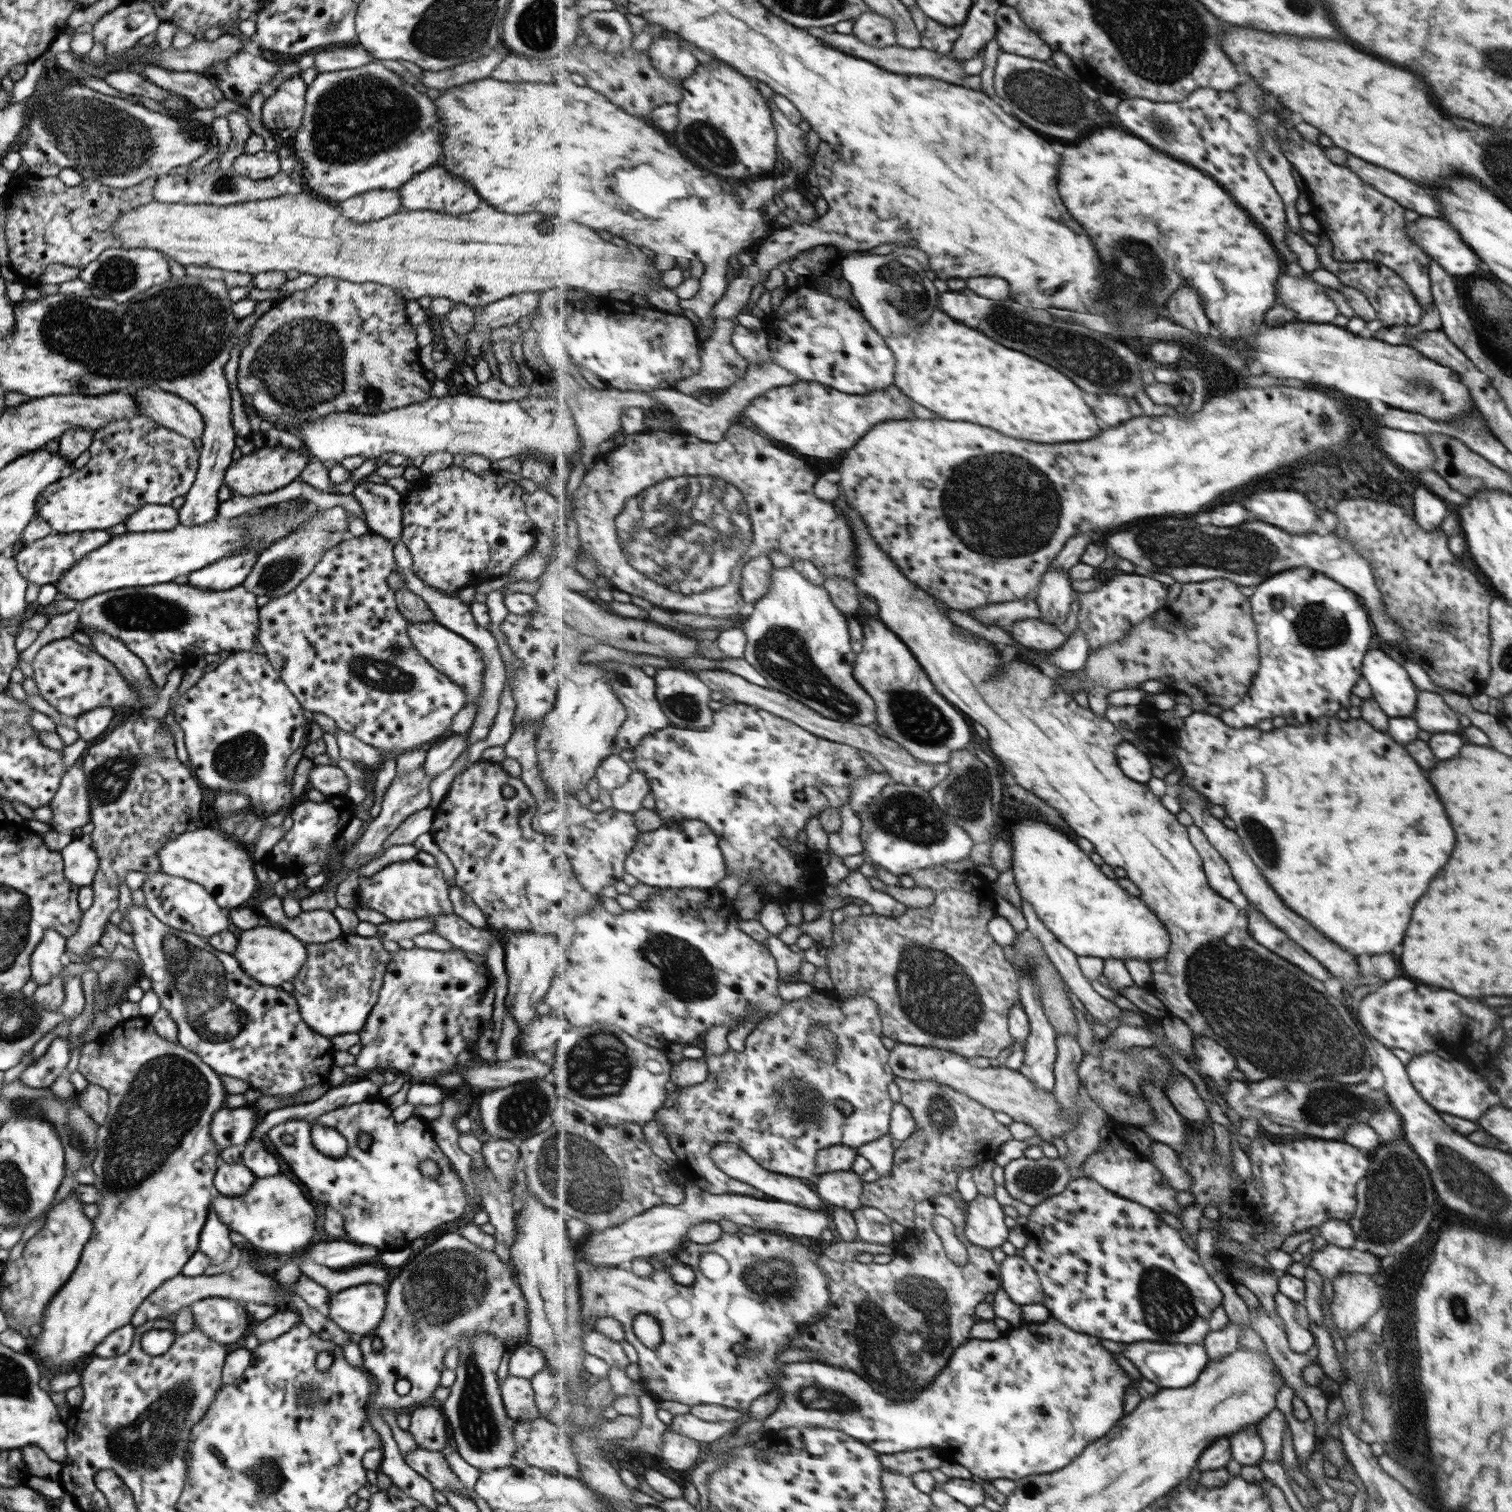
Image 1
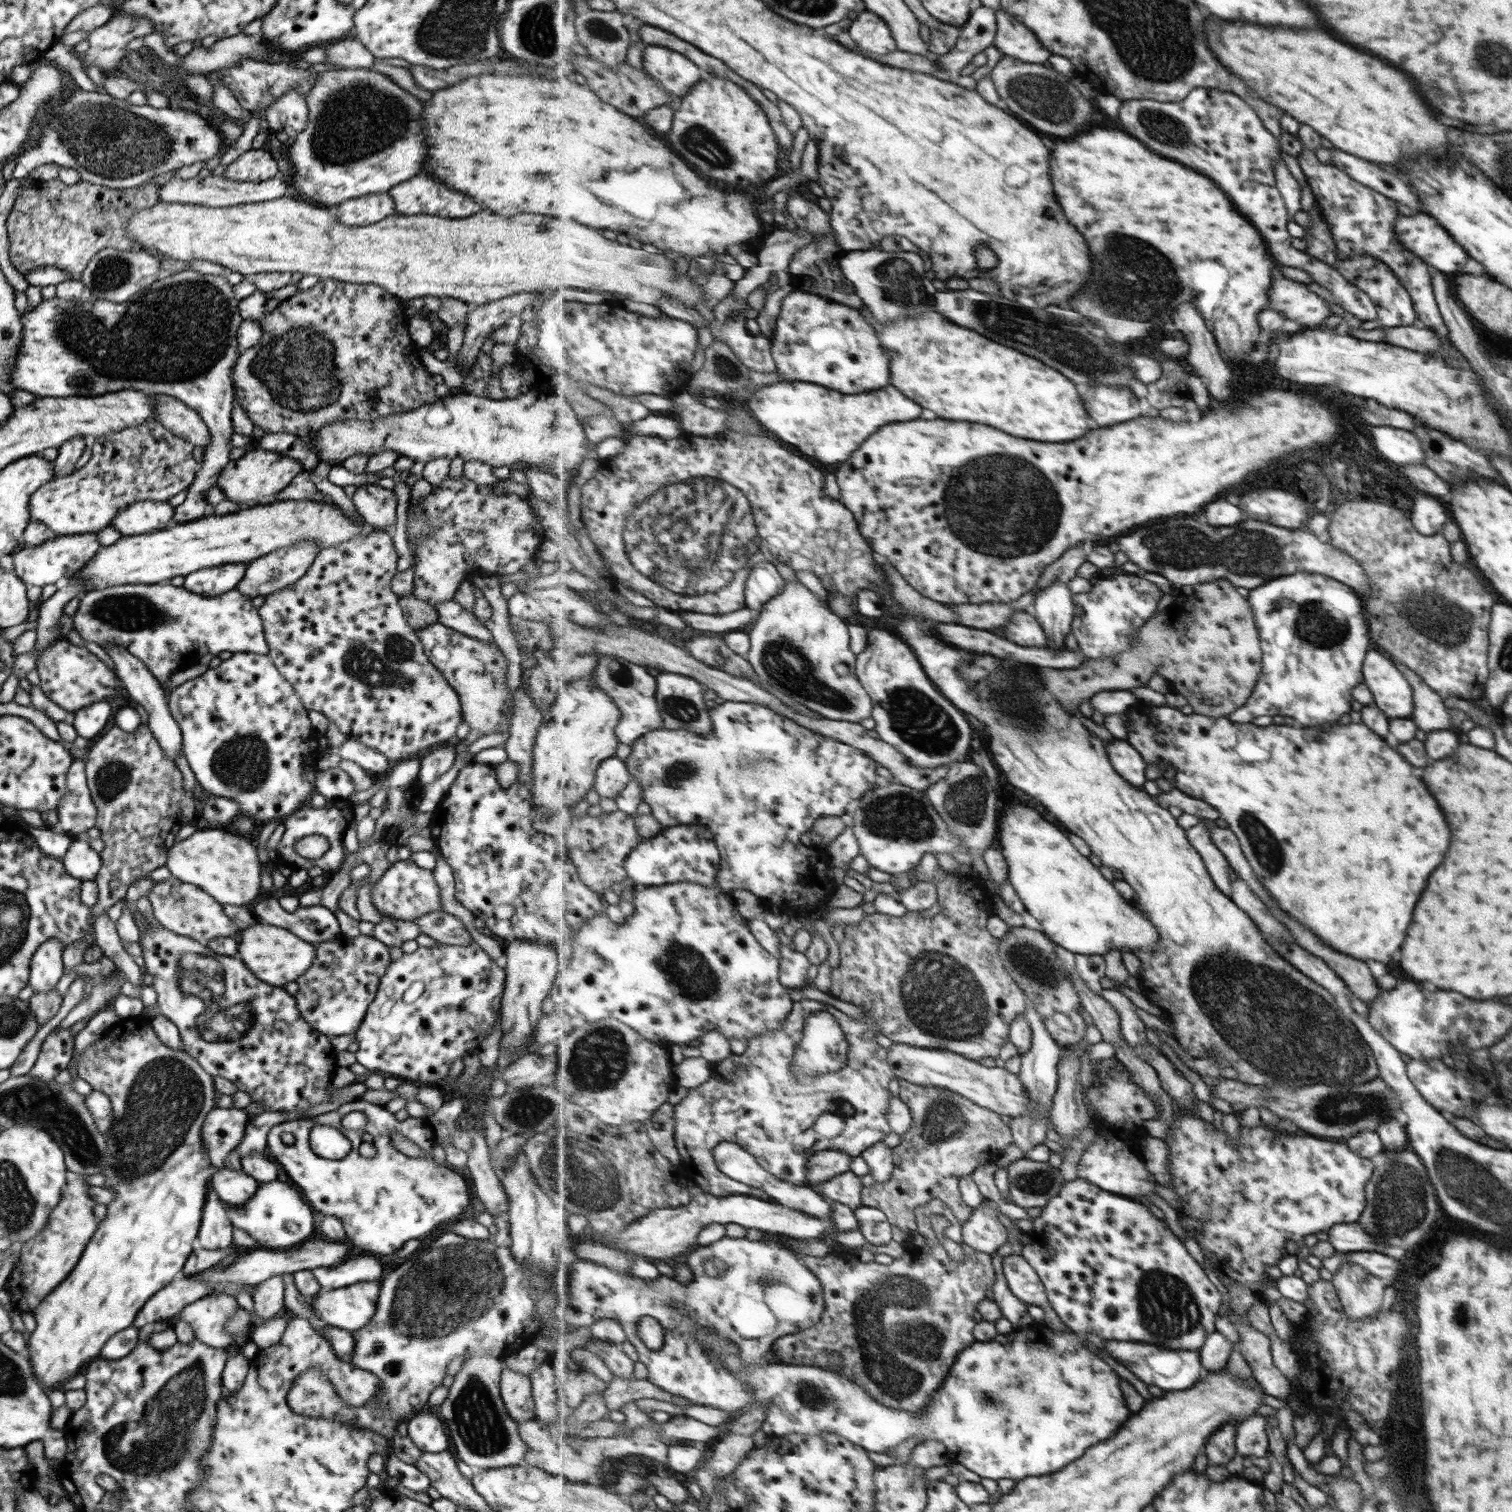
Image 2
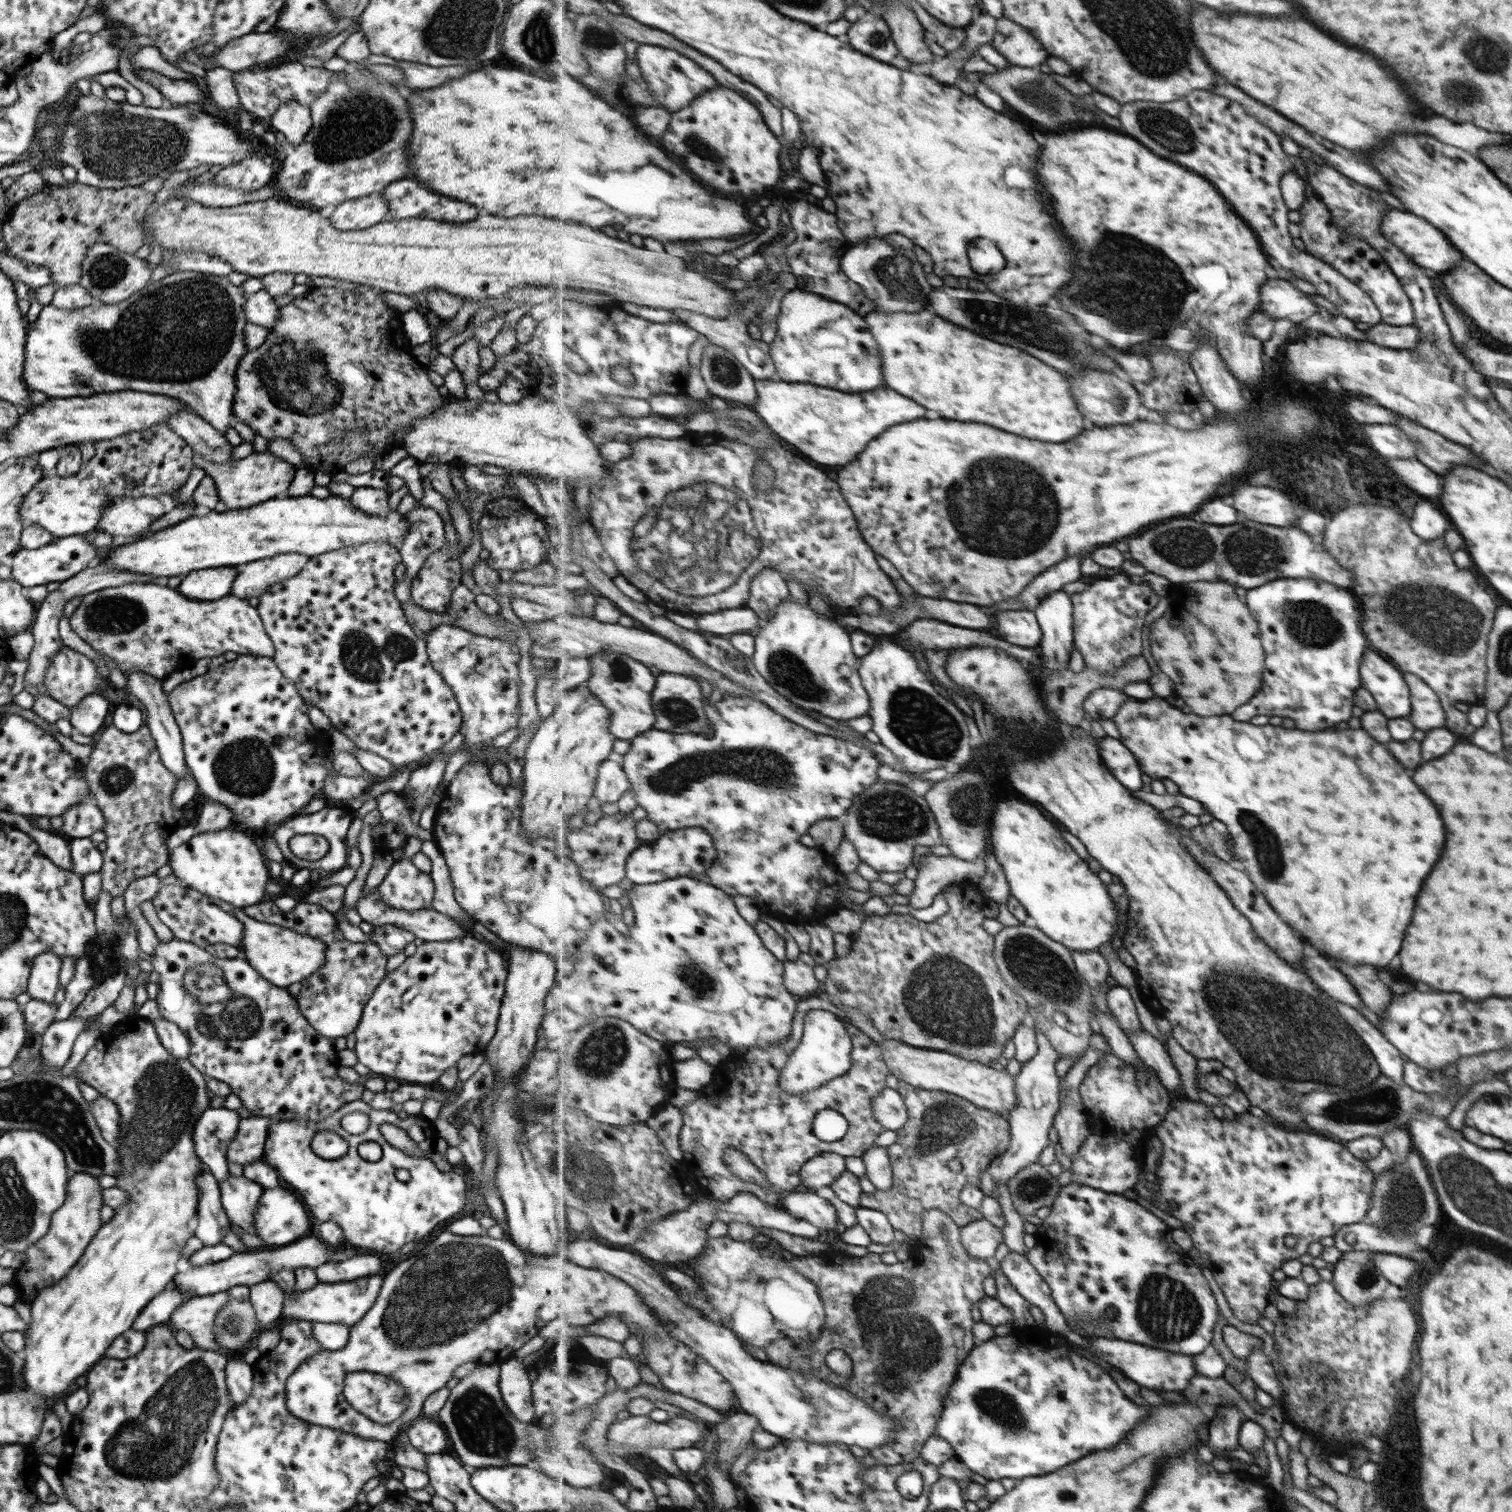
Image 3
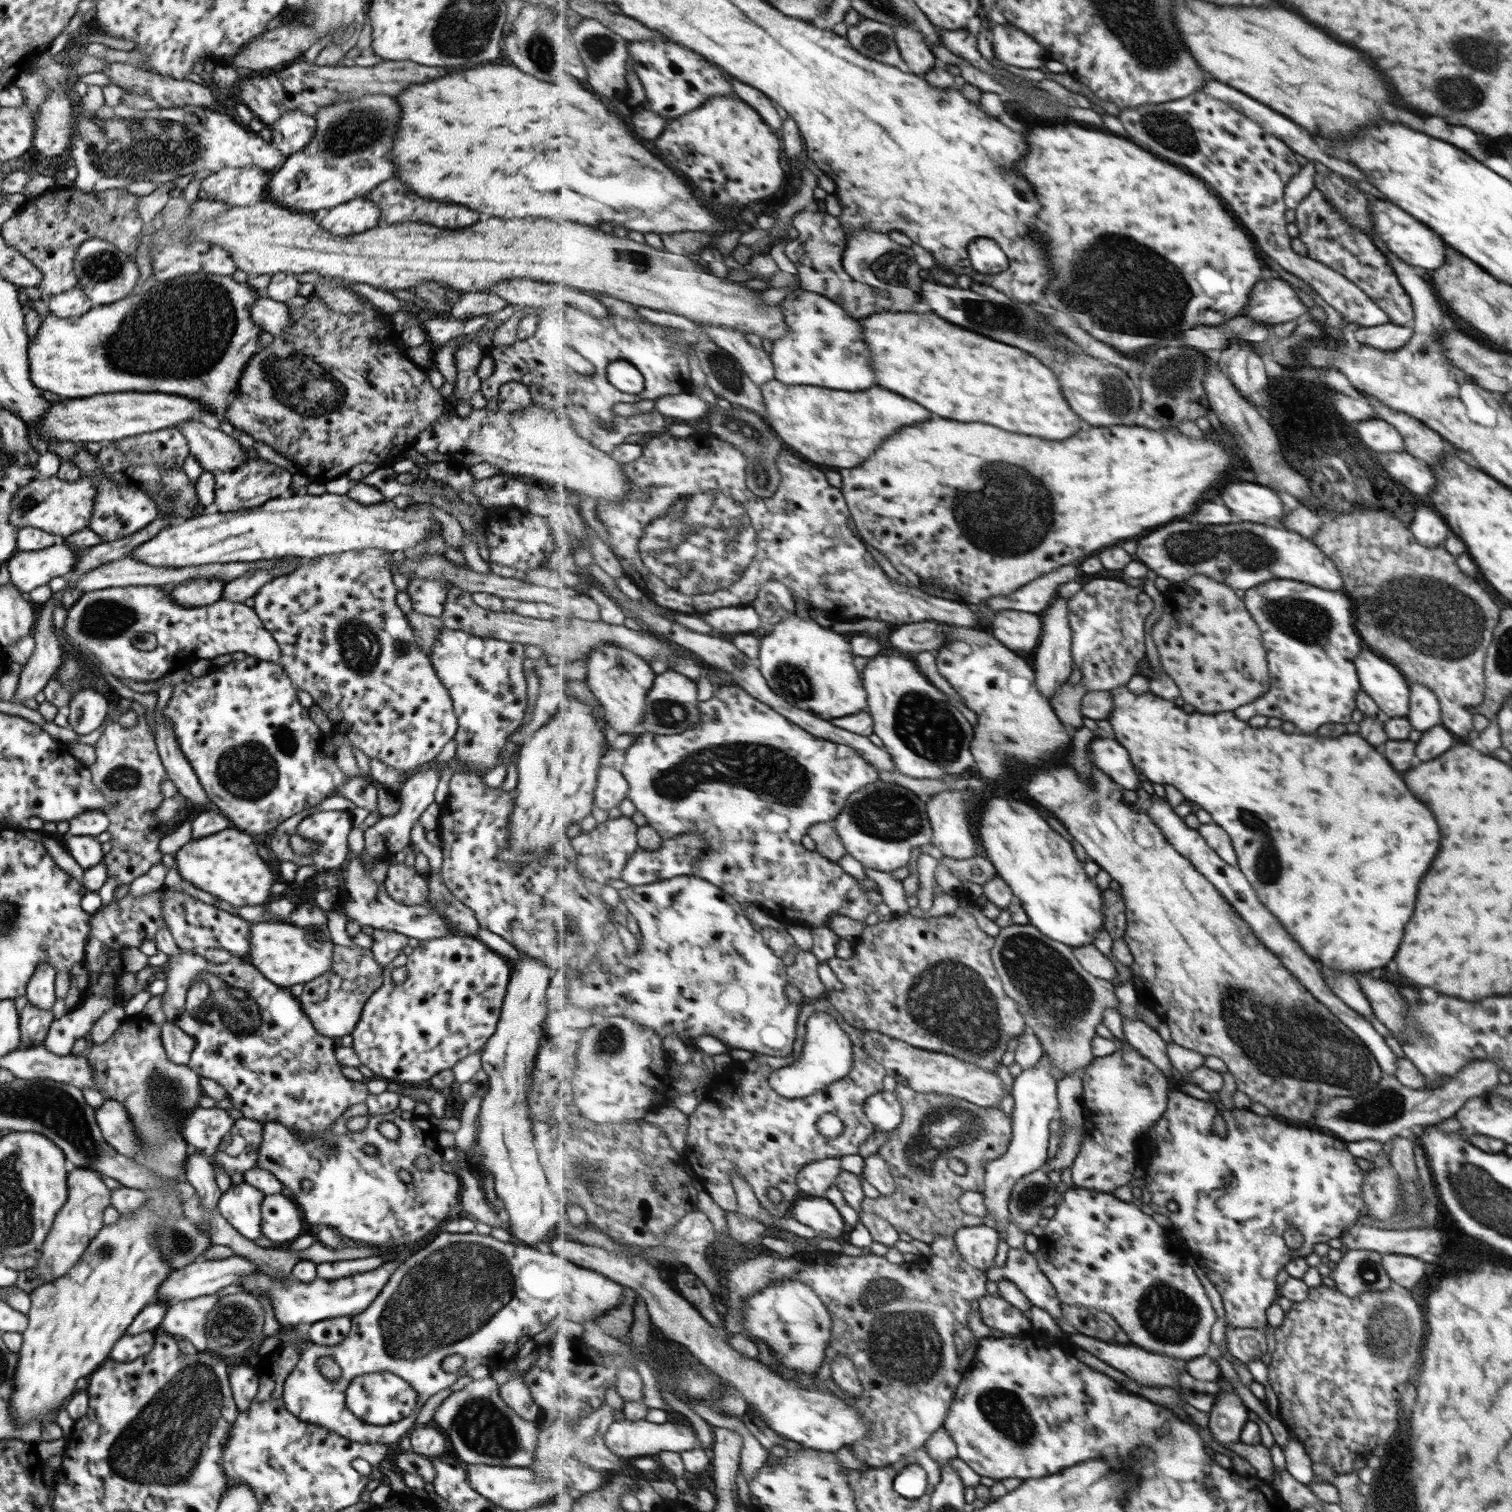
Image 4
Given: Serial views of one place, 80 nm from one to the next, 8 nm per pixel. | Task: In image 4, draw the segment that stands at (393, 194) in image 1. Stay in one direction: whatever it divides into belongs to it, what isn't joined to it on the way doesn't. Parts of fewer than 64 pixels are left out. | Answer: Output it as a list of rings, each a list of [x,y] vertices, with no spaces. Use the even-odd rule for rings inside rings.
[[[357,198],[330,208],[319,220],[321,229],[333,235],[349,237],[379,225],[379,209],[373,201]]]

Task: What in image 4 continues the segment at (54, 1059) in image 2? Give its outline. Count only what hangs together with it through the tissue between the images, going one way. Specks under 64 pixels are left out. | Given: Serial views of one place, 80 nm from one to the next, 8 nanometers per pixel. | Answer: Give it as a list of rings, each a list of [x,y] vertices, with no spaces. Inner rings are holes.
[[[162,884],[161,890],[138,897],[127,893],[120,899],[111,899],[105,906],[100,906],[94,914],[90,915],[89,932],[82,958],[88,978],[84,997],[76,1008],[51,1021],[42,1042],[50,1053],[57,1056],[69,1055],[74,1040],[87,1036],[91,1026],[103,1012],[117,1004],[119,991],[114,991],[114,984],[123,972],[122,951],[130,946],[138,948],[144,940],[154,941],[155,932],[159,928],[167,927],[161,918],[163,889],[165,886]]]

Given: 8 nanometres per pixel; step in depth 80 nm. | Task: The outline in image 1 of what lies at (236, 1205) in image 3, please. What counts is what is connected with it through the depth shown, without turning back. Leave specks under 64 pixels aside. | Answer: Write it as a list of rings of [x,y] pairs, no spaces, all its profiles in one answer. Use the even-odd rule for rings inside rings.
[[[218,1163],[213,1176],[213,1187],[219,1195],[239,1197],[249,1191],[254,1177],[251,1171],[241,1163]]]

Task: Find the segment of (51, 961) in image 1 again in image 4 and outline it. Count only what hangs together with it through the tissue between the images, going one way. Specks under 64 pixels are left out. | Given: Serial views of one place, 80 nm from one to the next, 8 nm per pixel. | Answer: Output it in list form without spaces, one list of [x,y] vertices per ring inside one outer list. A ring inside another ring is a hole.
[[[40,962],[33,971],[31,978],[27,981],[25,989],[25,998],[27,1002],[42,1008],[50,1010],[54,997],[54,976],[56,972],[50,964]]]

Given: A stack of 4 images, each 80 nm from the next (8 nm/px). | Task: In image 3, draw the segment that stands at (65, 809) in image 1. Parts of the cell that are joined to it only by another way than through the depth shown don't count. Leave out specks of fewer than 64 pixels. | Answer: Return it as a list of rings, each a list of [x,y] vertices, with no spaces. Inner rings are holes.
[[[80,800],[62,814],[61,832],[68,837],[87,838],[102,830],[104,818],[92,800]]]

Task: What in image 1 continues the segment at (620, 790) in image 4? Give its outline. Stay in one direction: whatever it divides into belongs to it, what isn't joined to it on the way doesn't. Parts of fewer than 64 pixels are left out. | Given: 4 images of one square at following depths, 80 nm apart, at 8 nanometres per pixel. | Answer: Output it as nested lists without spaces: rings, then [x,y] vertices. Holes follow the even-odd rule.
[[[615,752],[611,756],[608,756],[597,769],[595,785],[611,793],[615,789],[628,784],[634,772],[633,765],[630,762],[625,762],[618,755],[618,752]]]

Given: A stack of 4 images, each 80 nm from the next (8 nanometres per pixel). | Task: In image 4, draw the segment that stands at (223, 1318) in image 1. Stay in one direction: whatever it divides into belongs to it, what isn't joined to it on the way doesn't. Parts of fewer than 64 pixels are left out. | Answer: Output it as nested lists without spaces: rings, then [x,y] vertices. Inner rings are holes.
[[[213,1293],[170,1303],[156,1330],[188,1340],[198,1351],[207,1351],[206,1316],[219,1297]]]

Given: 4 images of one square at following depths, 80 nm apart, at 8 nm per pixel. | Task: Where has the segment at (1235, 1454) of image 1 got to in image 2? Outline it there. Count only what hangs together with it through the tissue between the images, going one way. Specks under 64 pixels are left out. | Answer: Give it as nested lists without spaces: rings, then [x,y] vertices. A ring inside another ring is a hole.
[[[1253,1415],[1237,1423],[1235,1444],[1237,1454],[1242,1458],[1267,1455],[1267,1437],[1265,1436],[1265,1419],[1263,1416]]]

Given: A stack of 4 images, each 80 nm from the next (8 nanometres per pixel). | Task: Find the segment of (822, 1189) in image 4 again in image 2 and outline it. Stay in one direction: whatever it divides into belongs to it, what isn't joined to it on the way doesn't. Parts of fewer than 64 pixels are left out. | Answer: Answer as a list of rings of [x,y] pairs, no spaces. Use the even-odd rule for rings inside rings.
[[[835,1150],[817,1152],[808,1164],[808,1185],[823,1184],[831,1181],[839,1174],[849,1172],[853,1157]]]

